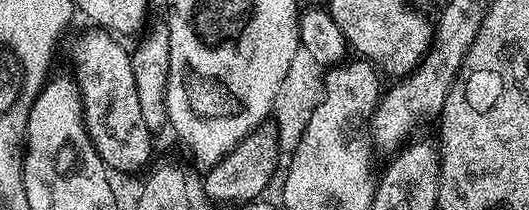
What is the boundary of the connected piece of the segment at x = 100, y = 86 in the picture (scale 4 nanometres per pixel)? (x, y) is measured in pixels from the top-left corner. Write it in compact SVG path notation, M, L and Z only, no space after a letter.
M90 26L87 29L87 32L80 33L70 44L70 64L74 67L72 75L82 95L82 116L86 120L90 140L107 168L115 173L138 171L141 173L151 163L150 155L154 152L155 137L144 122L140 111L140 101L136 95L136 78L132 75L131 49L125 48L122 45L125 43L109 31L97 26Z

